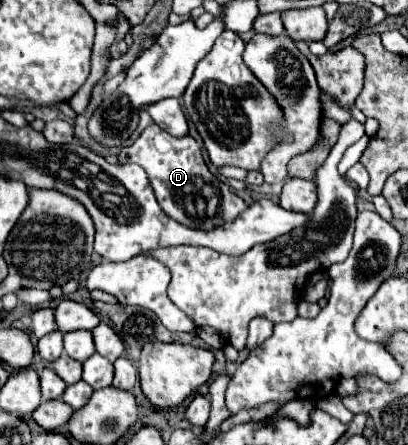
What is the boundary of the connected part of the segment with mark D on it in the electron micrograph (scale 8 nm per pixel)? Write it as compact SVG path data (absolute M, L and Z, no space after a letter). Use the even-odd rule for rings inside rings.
M152 124L134 140L132 146L120 150L118 162L120 164L134 162L142 166L148 174L150 186L156 194L160 208L186 228L196 228L196 230L220 228L220 224L234 220L236 216L240 216L240 212L244 212L244 208L248 208L248 204L240 196L228 190L226 182L218 180L208 170L200 146L192 136L176 138L164 132L158 124Z

